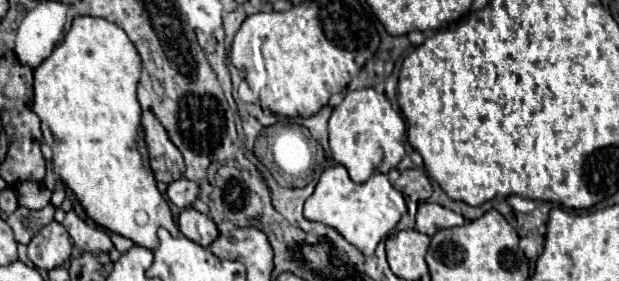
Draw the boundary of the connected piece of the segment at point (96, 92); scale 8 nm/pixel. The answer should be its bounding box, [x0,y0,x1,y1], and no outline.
[32,16,180,250]

